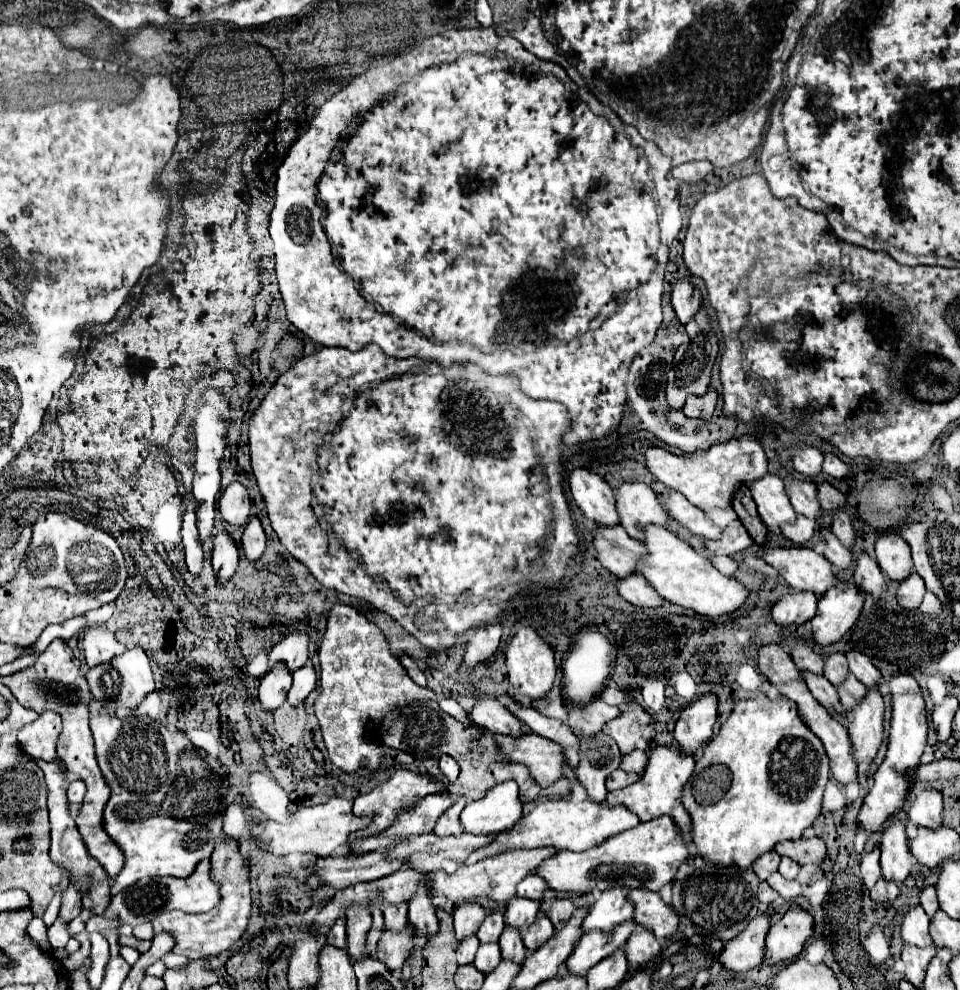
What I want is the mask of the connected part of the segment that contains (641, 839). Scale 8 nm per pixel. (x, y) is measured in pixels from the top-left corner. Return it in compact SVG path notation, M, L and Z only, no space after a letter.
M660 816L656 820L638 824L632 830L616 834L590 850L570 852L558 850L558 854L546 858L534 874L546 880L548 888L556 892L576 892L588 894L592 890L610 890L614 884L626 888L644 888L656 892L664 884L674 880L678 866L688 858L688 848L682 836L674 830L670 816Z

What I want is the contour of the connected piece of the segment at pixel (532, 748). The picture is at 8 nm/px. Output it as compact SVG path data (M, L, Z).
M524 734L522 738L500 738L500 736L496 736L496 742L500 744L504 756L506 756L510 762L520 762L520 764L528 766L530 772L532 772L532 776L534 776L534 780L536 780L542 788L546 788L546 786L554 784L558 778L562 778L564 766L568 764L562 746L558 746L556 742L546 740L546 738L542 738L542 736L536 736L536 734Z

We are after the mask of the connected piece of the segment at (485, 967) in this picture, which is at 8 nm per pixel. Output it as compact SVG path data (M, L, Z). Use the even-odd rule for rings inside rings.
M482 944L476 952L476 960L474 966L482 972L482 974L490 974L498 964L500 964L500 948L498 944Z

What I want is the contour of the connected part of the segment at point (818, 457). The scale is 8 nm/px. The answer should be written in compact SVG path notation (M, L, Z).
M804 446L804 448L796 450L792 462L794 462L794 470L796 472L800 472L806 478L814 478L822 470L822 460L824 458L822 458L822 454L816 448Z

